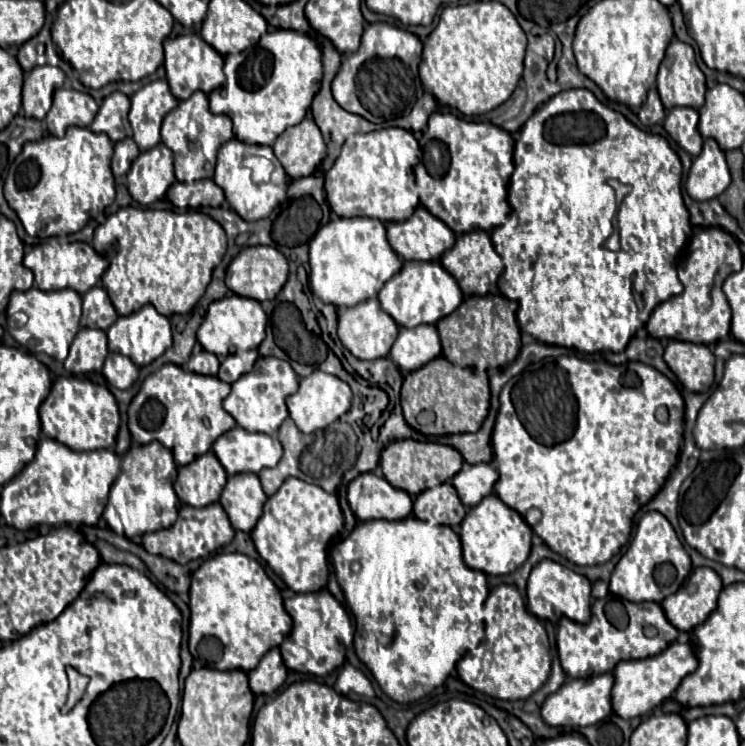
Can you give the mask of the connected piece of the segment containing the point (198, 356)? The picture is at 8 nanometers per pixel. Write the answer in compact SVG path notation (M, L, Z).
M195 347L187 363L187 369L193 373L201 373L201 375L217 375L219 359L213 353L205 351L203 347Z

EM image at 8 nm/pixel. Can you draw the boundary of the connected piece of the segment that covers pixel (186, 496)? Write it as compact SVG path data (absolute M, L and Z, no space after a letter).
M207 453L195 459L195 463L181 467L173 487L183 503L193 507L205 507L219 499L225 481L227 471L213 453Z

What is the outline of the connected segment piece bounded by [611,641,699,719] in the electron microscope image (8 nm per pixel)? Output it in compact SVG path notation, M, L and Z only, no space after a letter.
M691 641L685 643L671 643L665 651L661 651L655 657L637 659L637 661L623 661L615 667L615 687L611 691L613 699L613 711L623 719L633 719L639 715L649 713L653 707L661 705L667 697L671 697L679 683L697 669L699 657L695 653L695 647Z

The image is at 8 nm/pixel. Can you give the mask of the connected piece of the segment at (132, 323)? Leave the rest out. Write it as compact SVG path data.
M143 305L139 311L133 311L131 315L119 317L107 329L107 337L109 337L109 349L115 353L121 353L121 355L127 355L137 367L149 365L159 355L163 355L173 343L170 320L165 315L157 313L157 309L153 305Z

